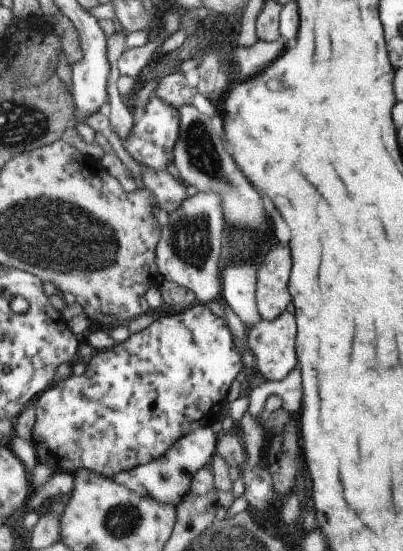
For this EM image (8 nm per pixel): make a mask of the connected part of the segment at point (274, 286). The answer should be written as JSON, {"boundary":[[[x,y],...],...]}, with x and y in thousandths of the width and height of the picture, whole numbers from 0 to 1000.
{"boundary":[[[687,441],[658,461],[640,501],[640,552],[650,579],[695,577],[727,546],[717,532],[722,499],[722,452],[707,441]]]}

